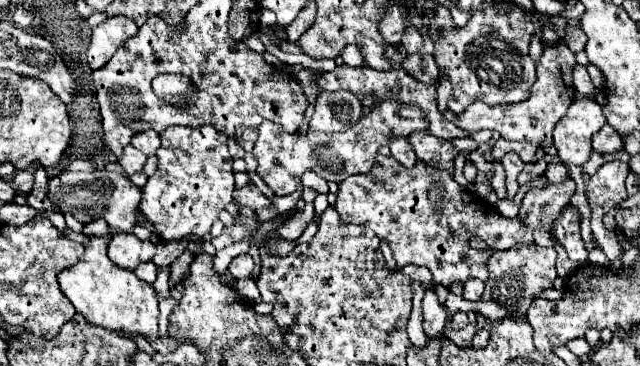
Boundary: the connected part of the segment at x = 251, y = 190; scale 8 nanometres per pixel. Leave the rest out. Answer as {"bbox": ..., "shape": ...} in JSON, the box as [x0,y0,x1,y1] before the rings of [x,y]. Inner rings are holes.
{"bbox":[233,184,271,210],"shape":[[[247,184],[243,186],[241,190],[233,190],[235,192],[235,202],[241,204],[241,206],[247,206],[251,210],[257,210],[257,208],[263,208],[263,206],[271,206],[271,200],[265,198],[255,184]]]}

